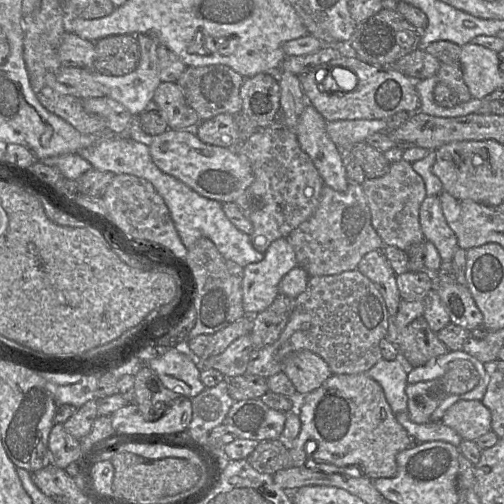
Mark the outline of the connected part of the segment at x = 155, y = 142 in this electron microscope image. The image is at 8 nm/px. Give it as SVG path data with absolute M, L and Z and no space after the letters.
M167 129L152 137L149 151L161 171L179 179L201 196L220 203L235 202L254 180L250 162L236 148L206 144L194 130Z

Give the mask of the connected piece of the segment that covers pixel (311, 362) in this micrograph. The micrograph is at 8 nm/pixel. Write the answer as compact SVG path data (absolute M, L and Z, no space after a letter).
M309 350L290 354L285 361L283 372L293 383L296 391L303 395L319 388L332 375L328 364Z

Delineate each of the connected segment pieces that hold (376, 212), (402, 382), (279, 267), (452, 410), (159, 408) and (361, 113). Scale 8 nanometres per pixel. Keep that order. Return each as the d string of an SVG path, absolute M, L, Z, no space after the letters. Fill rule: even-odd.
M401 159L399 162L391 164L389 171L384 176L365 179L362 188L370 209L372 226L383 241L384 246L394 246L404 251L410 245L424 242L425 239L419 222L419 211L427 195L425 183L412 168L412 163Z
M398 358L392 361L381 359L365 374L379 383L394 414L407 411L408 367Z
M281 237L270 244L260 262L245 266L242 293L246 316L265 310L278 296L283 276L297 265L293 247Z
M461 400L446 410L441 422L456 431L462 440L475 441L491 430L491 413L479 400Z
M148 367L139 369L134 377L133 403L148 421L159 419L167 407L181 396L166 388Z
M345 52L340 57L332 59L328 63L310 70L308 73L300 77L300 83L307 103L311 104L323 116L326 122L357 119L386 120L388 117L398 112L404 111L412 114L419 111L420 108L420 98L413 80L396 68L377 67L367 64L357 59L349 52ZM333 67L346 68L355 73L358 81L356 87L352 91L344 92L339 90L337 92L330 93L322 89L323 83L325 83L327 87L332 87L333 80L329 77L329 73L332 75Z

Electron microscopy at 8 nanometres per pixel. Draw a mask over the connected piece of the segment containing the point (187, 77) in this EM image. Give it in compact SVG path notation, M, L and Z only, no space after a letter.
M226 65L187 67L176 83L183 91L187 104L195 110L201 121L219 114L235 115L242 111L240 87L244 77Z

